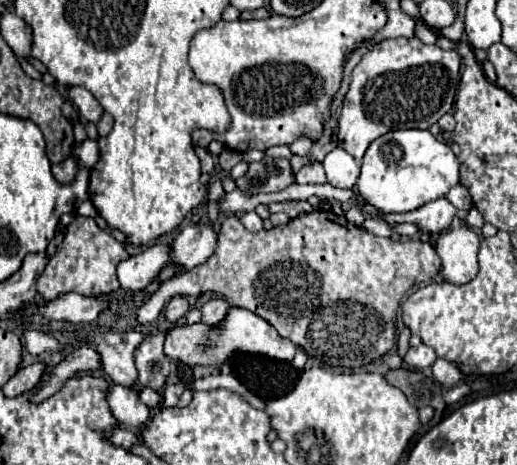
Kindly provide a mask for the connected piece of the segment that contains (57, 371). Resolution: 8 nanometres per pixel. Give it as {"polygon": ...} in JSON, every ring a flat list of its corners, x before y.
{"polygon":[[90,345,78,347,74,353,70,353,62,363,58,363,50,371,50,381,38,383,38,391,36,391,34,401,42,401,42,399,50,397,52,393,56,393,64,385,64,381,70,379,72,375,94,371,94,369,100,369,98,351,94,351,94,347,90,347]]}

